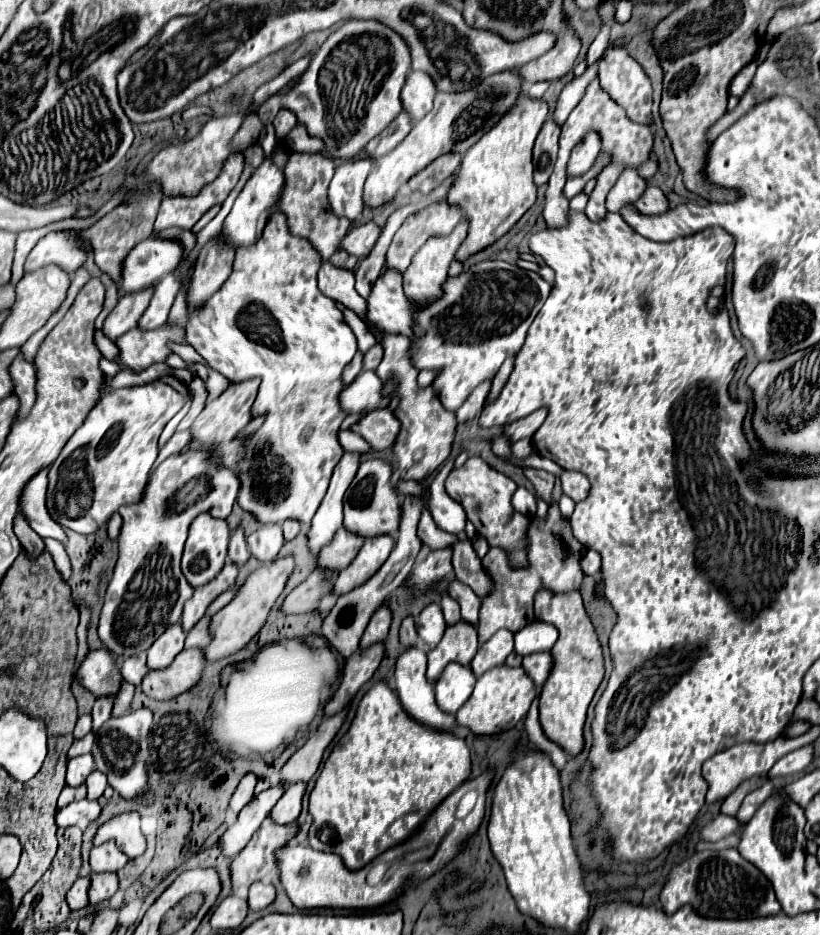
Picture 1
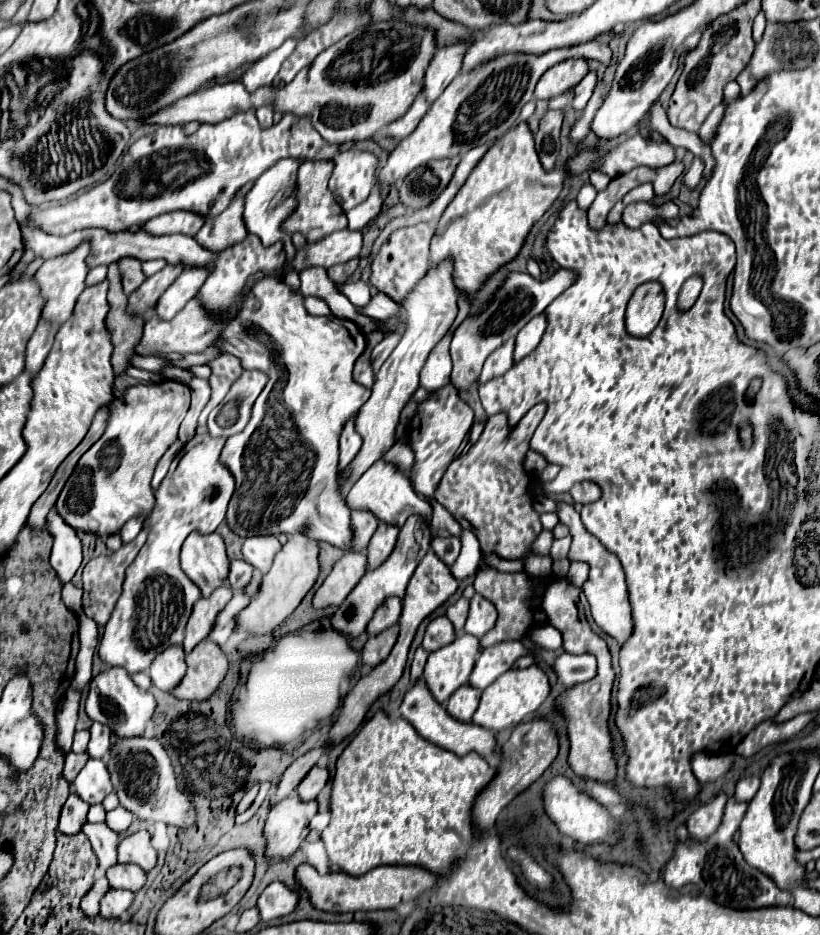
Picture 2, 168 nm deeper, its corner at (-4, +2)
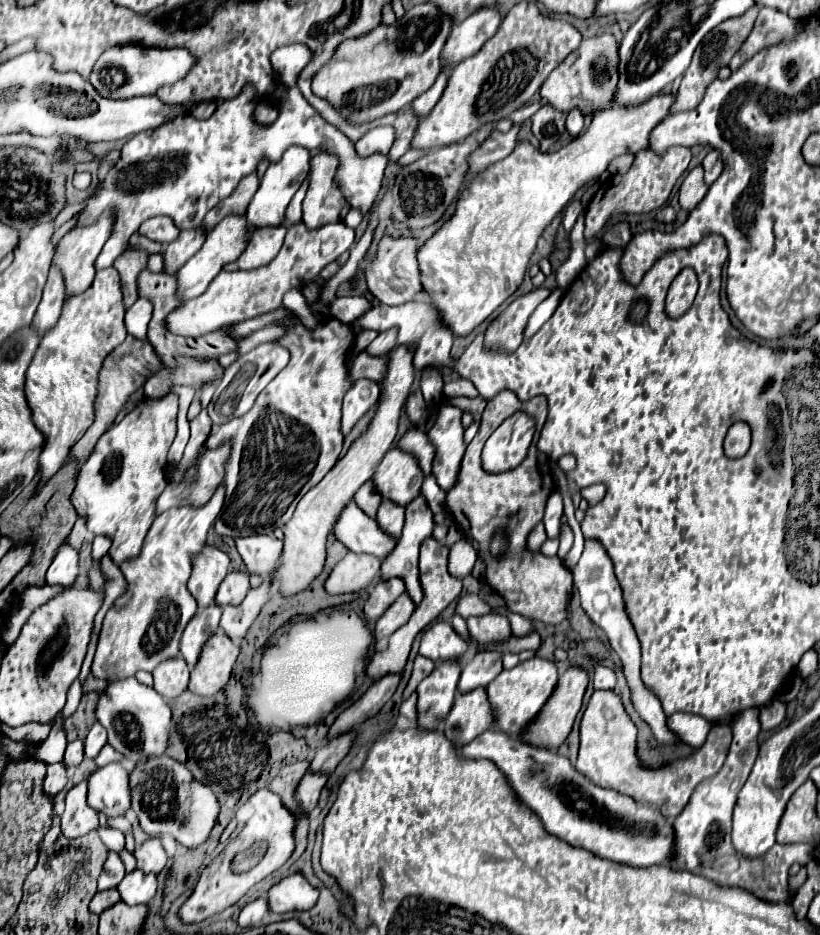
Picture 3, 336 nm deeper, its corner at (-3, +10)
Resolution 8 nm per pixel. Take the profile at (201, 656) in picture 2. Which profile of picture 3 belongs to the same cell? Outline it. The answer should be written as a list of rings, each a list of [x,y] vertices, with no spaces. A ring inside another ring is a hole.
[[[215,632],[203,644],[199,660],[191,670],[187,690],[197,696],[217,694],[227,684],[237,656],[239,646],[233,640],[229,640],[225,632]]]

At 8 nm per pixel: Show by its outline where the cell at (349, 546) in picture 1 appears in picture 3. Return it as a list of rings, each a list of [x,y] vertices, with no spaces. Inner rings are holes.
[[[365,482],[365,484],[355,492],[353,500],[355,500],[355,504],[357,504],[367,516],[375,518],[377,508],[379,508],[379,504],[381,504],[381,496],[375,492],[375,488],[373,488],[371,482]]]

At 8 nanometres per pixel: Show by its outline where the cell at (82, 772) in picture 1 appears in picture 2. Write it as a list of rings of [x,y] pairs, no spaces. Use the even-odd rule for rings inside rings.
[[[90,758],[86,766],[80,770],[80,774],[74,780],[74,788],[76,788],[76,794],[90,806],[100,804],[114,790],[104,762],[94,758]]]

